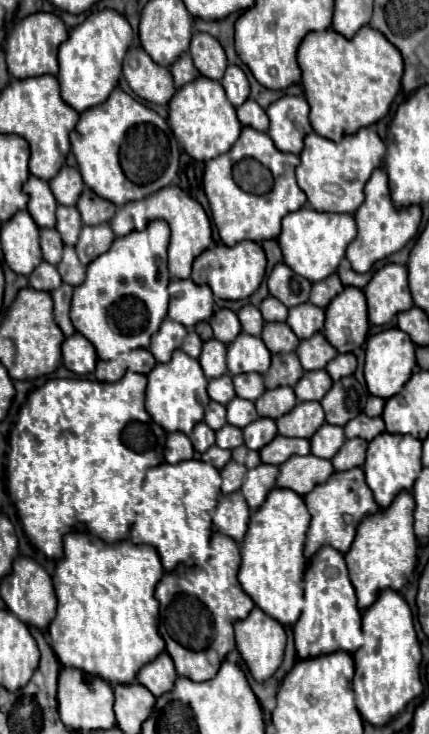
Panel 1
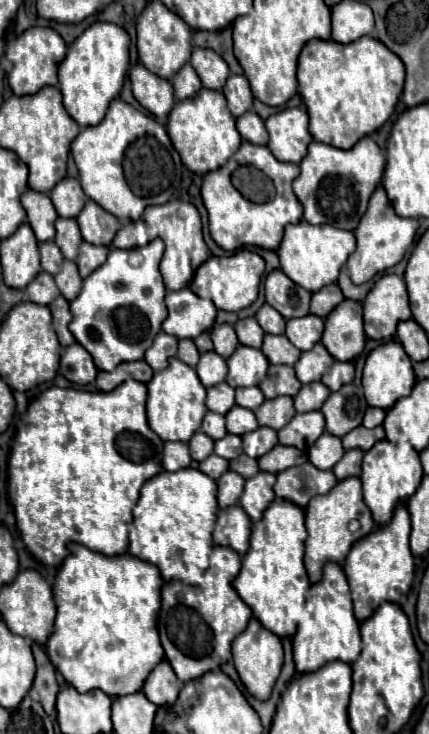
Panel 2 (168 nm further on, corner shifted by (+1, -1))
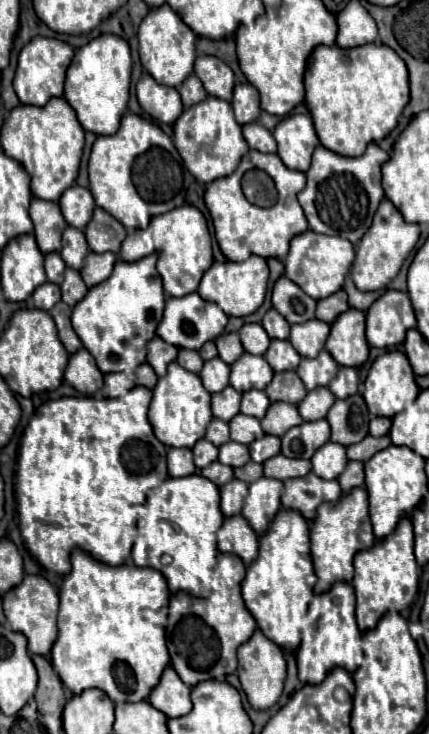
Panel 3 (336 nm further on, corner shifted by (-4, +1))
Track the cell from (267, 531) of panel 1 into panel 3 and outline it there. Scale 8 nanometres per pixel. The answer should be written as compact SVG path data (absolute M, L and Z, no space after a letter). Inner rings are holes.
M280 509L274 517L274 521L270 523L268 531L264 535L260 535L260 551L258 557L248 565L246 577L242 581L242 597L246 601L248 611L252 613L252 617L256 619L258 627L262 629L262 633L266 637L270 637L276 645L280 647L298 647L300 641L300 625L302 619L306 617L308 605L314 597L314 587L316 583L316 575L312 569L312 557L310 557L310 539L308 539L308 521L302 517L302 513L294 511L294 509Z

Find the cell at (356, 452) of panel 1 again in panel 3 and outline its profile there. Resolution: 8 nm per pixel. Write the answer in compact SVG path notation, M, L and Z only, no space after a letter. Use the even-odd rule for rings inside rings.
M348 461L346 469L338 477L340 487L344 493L348 493L352 487L364 485L364 463L362 461Z

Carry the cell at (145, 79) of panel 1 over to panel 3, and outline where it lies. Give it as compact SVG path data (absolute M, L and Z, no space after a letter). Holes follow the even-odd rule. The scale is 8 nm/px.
M142 73L136 85L136 95L142 109L158 123L172 125L182 113L182 101L178 97L178 91L174 87L158 85L148 73Z

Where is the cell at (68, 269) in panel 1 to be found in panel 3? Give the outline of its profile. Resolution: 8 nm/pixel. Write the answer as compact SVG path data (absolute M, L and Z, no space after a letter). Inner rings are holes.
M70 267L64 273L64 281L62 281L60 289L62 289L62 301L68 303L70 307L74 307L88 291L80 273L76 269L70 269Z

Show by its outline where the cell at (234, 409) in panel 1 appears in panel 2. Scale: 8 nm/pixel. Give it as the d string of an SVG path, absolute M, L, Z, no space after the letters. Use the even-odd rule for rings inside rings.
M237 405L225 415L225 421L227 421L227 431L239 437L259 427L253 411L245 411L243 407L237 407Z

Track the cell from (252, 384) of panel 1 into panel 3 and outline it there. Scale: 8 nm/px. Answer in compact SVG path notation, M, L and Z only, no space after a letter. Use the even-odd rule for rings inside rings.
M254 389L254 393L244 393L242 395L242 413L246 415L254 415L258 419L262 419L266 415L266 409L270 405L270 399L266 397L266 393L258 393L258 389Z

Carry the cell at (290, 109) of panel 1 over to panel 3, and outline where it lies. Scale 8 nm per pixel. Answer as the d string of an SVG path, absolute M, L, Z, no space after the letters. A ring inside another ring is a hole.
M310 115L284 117L274 129L274 139L278 143L278 155L286 167L296 171L306 171L310 167L312 151L318 145Z

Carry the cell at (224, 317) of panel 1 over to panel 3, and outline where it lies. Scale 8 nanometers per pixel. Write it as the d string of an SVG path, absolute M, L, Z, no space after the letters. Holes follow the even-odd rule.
M222 333L222 335L216 339L216 347L218 347L220 359L226 361L228 365L234 363L234 361L244 353L244 347L242 347L242 343L240 343L238 333Z

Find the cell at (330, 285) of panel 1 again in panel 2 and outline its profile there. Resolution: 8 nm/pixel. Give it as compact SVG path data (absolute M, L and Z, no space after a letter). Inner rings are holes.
M331 283L329 287L323 287L321 291L313 293L313 299L311 299L311 313L325 319L341 301L343 301L343 293L339 289L339 285Z

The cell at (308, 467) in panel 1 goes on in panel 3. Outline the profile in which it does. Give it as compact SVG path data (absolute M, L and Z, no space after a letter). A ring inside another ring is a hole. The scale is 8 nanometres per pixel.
M316 473L284 481L282 507L300 511L306 519L314 519L316 507L324 501L338 501L342 489L336 479L322 479Z

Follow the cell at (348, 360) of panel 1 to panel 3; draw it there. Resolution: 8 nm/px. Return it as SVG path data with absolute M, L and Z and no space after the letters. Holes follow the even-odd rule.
M340 367L334 381L330 381L330 391L338 399L346 399L348 395L354 395L358 391L358 373L354 367Z

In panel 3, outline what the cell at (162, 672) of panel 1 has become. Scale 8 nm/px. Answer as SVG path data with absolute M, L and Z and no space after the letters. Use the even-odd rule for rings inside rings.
M172 665L166 667L166 673L162 673L162 681L150 691L148 701L158 711L166 713L166 717L184 717L192 709L190 687L182 683Z

